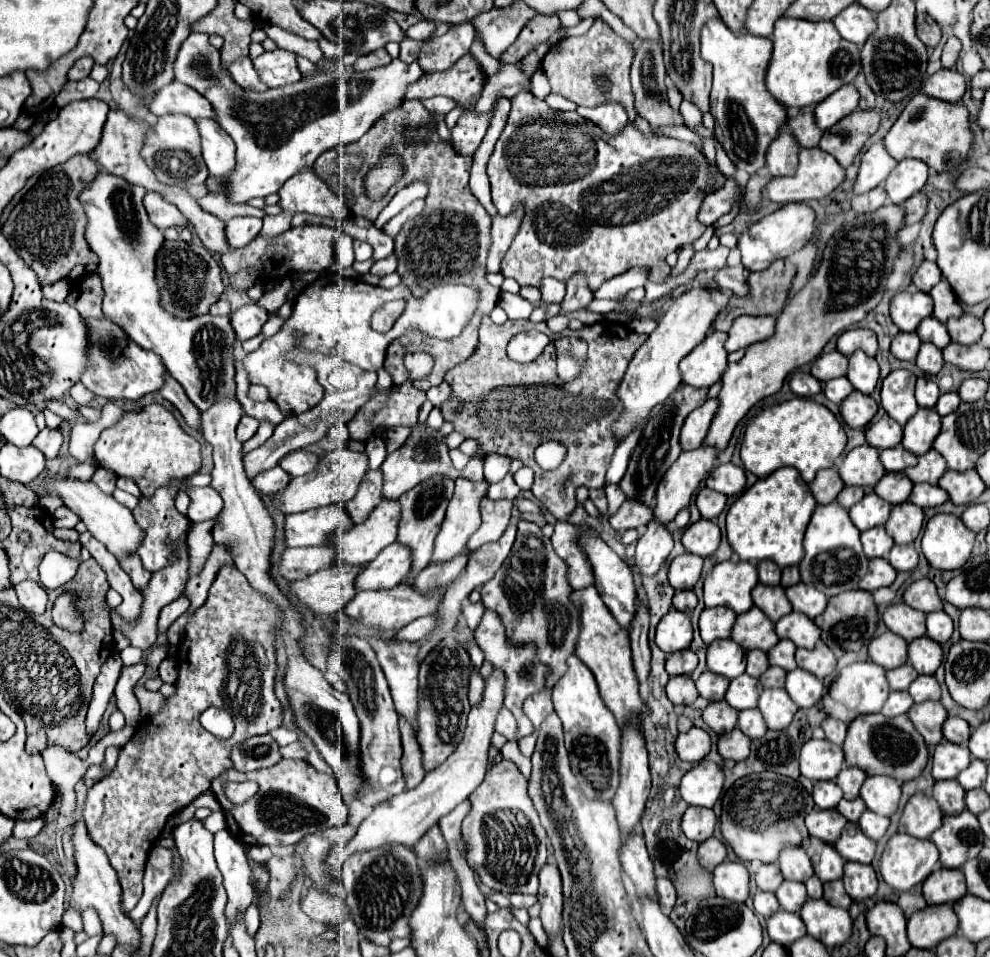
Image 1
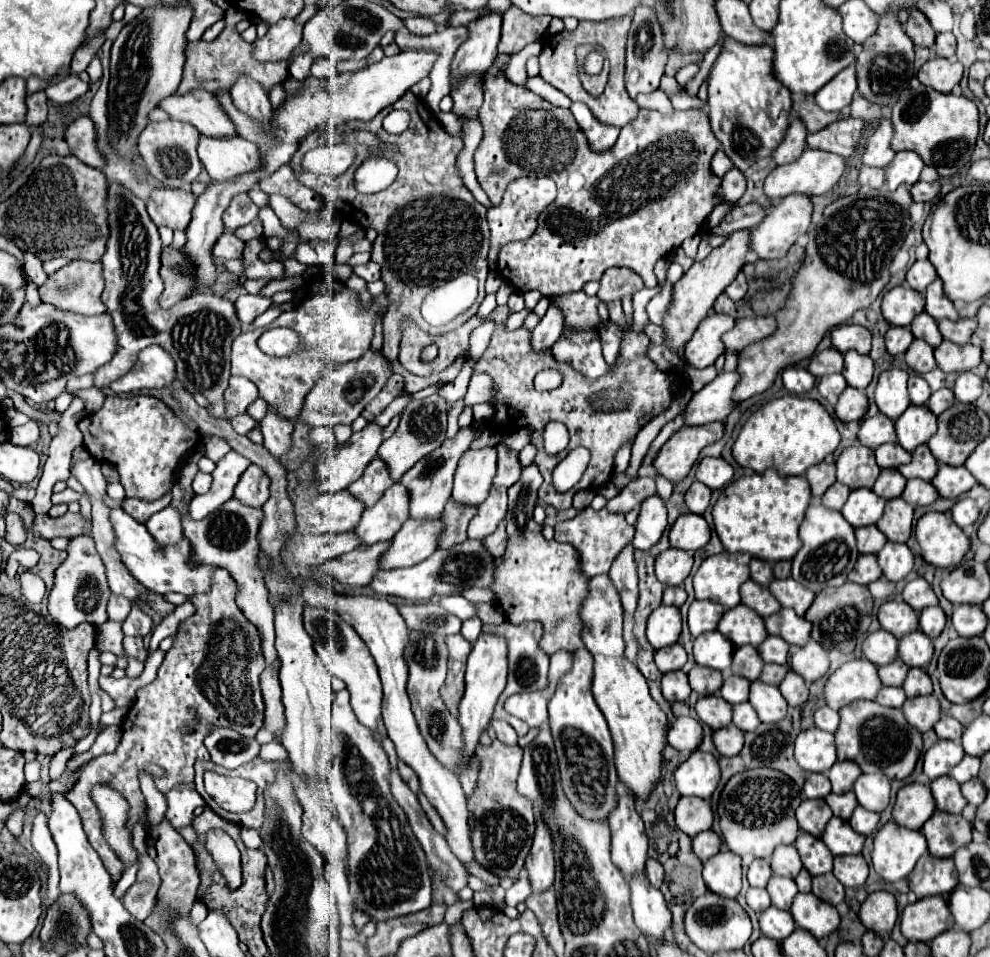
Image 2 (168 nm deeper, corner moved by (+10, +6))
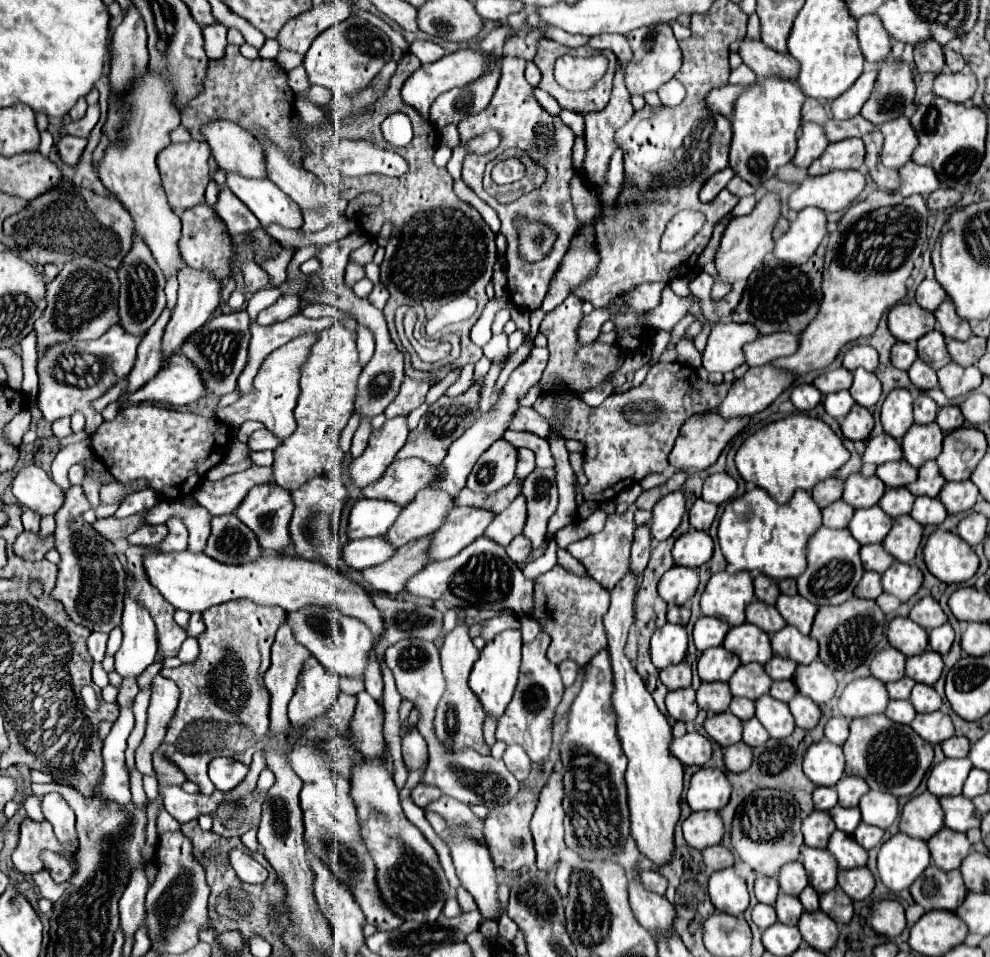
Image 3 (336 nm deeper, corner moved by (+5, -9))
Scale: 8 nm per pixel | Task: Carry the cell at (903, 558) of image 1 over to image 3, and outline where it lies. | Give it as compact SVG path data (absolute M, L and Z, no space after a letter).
M898 560L882 574L884 592L896 596L900 602L908 602L920 590L922 582L924 574L916 566Z

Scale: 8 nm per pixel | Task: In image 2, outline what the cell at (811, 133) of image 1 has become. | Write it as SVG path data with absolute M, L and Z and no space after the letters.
M803 99L799 103L793 103L793 115L803 121L807 133L815 133L815 131L823 129L823 125L829 125L831 121L839 119L839 113L821 111L815 105L815 101L811 101L811 99Z

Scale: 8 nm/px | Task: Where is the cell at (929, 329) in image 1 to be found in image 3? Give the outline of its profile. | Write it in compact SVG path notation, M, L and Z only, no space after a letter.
M938 330L928 332L918 340L918 358L930 364L930 368L940 370L950 362L950 354L946 350L946 340Z

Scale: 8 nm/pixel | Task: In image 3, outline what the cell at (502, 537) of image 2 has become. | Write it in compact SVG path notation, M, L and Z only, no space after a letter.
M516 536L508 546L506 546L506 552L508 552L508 556L516 562L516 564L520 564L520 562L524 562L528 556L530 556L530 552L532 552L532 542L526 538L526 536Z

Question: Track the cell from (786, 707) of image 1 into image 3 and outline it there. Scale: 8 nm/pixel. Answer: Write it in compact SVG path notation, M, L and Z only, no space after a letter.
M768 694L756 702L756 718L772 738L786 738L794 732L794 718L788 710L788 704L778 702Z

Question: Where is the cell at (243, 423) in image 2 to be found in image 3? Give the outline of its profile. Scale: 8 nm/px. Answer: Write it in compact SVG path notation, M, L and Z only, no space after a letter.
M266 428L256 430L248 438L248 448L250 450L276 450L280 444L282 444L282 440L276 434L272 434L270 430L266 430Z

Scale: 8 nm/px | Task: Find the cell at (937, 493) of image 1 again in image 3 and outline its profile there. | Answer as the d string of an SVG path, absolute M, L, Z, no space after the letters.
M918 496L910 516L922 526L926 526L926 524L942 524L948 512L940 500L926 500L926 496Z

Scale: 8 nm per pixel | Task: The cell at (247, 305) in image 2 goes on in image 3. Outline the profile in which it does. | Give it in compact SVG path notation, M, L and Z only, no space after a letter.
M282 294L272 306L264 308L258 314L258 324L274 324L274 322L282 322L288 320L290 316L294 316L300 310L300 296L288 296Z

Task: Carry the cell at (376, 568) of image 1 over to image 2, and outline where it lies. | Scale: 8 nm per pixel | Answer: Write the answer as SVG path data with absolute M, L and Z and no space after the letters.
M405 521L391 539L389 549L381 555L379 569L411 567L427 559L437 549L437 533L441 529L441 521Z

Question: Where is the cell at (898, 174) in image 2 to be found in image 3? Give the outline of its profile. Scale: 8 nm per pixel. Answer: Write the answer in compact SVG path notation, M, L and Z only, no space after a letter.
M916 162L904 164L900 168L900 178L902 178L902 184L900 184L898 192L902 196L912 196L912 194L928 196L934 190L938 190L938 186L940 186L934 170L930 166L920 166Z

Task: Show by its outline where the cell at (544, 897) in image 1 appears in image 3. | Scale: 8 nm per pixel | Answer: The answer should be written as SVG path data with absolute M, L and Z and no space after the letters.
M554 768L548 782L540 790L536 812L530 822L530 830L536 844L536 856L538 856L538 868L552 872L556 862L560 860L560 852L566 850L564 844L564 810L562 810L562 798L564 798L564 784L562 774Z

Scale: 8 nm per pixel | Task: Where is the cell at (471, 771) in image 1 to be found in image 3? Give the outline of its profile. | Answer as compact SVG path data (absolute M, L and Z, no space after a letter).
M504 630L504 632L496 634L490 642L486 642L486 646L480 650L480 658L476 660L476 664L472 668L470 688L480 698L482 706L484 706L484 712L494 714L496 718L502 716L508 702L512 700L514 688L516 688L516 682L518 682L520 648L522 648L520 630Z

